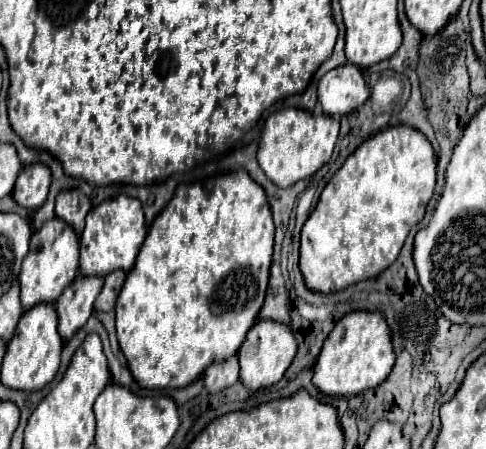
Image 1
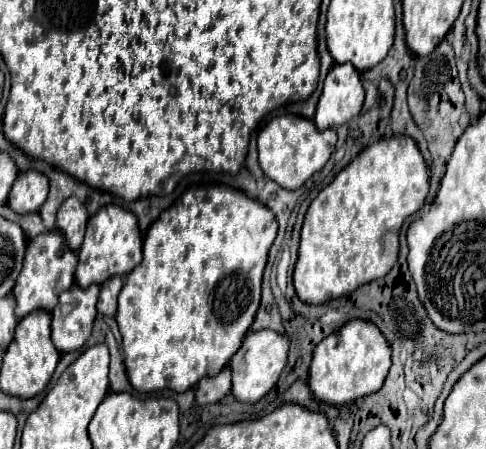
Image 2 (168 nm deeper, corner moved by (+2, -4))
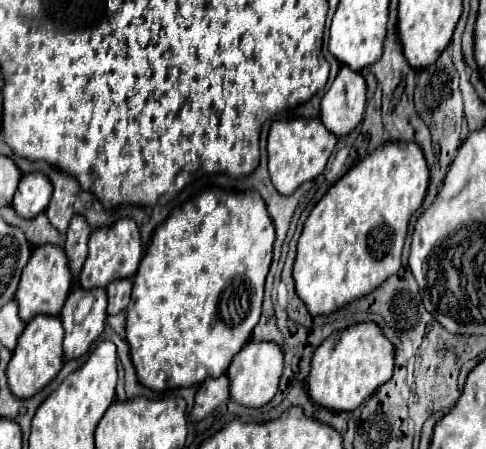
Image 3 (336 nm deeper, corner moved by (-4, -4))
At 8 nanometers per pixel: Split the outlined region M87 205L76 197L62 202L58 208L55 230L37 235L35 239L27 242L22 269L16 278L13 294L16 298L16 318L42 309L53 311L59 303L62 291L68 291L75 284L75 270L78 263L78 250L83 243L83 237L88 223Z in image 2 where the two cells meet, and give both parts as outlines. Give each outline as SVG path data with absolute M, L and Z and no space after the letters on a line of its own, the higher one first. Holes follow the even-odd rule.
M71 197L62 202L58 208L55 228L60 230L64 237L65 246L72 251L80 250L88 223L87 205L76 197Z
M60 230L48 231L37 235L35 239L27 242L22 269L16 278L13 294L16 298L16 318L23 319L24 316L42 309L53 311L59 303L58 299L62 291L68 291L75 284L75 270L78 263L77 251L72 251L65 246L65 240Z

